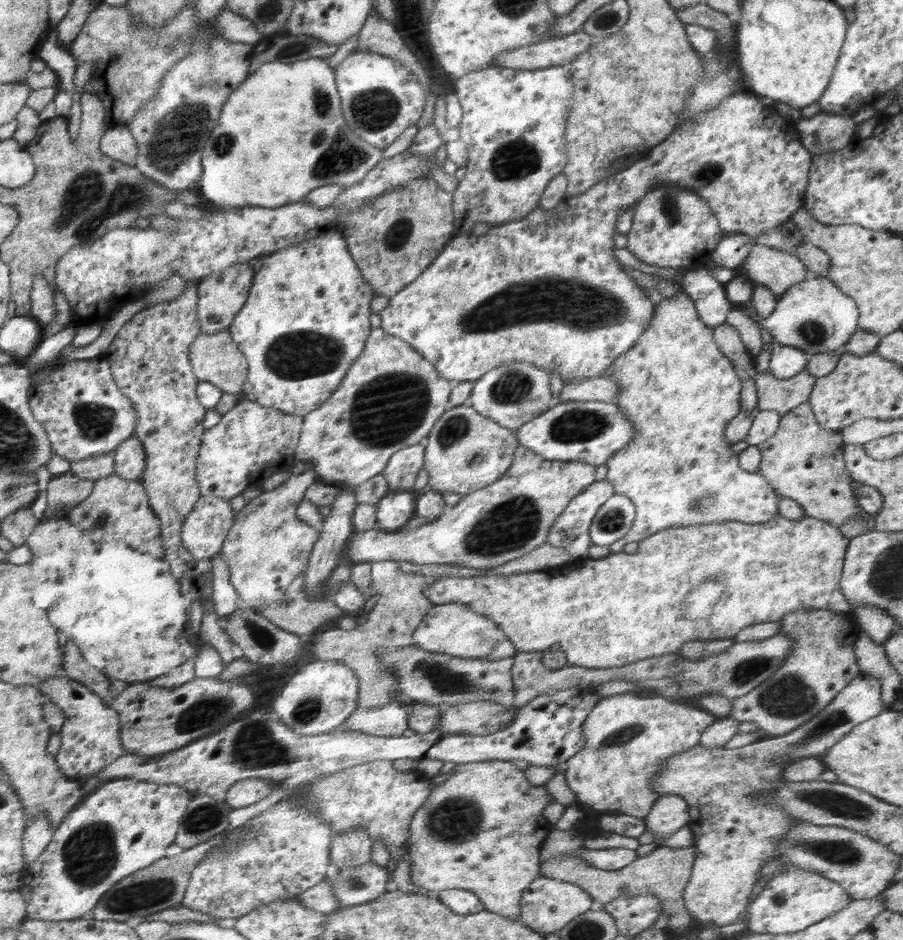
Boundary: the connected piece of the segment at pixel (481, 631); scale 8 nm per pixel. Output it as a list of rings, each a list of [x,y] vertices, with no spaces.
[[[451,602],[434,606],[414,632],[413,642],[422,650],[455,657],[498,661],[517,653],[513,642],[497,622],[473,611],[468,605]]]

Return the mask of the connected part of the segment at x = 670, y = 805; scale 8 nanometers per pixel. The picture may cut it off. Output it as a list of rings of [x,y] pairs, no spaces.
[[[677,794],[660,795],[655,800],[645,818],[645,824],[656,836],[654,842],[658,847],[662,847],[659,844],[665,841],[665,838],[687,825],[688,809],[686,799]]]

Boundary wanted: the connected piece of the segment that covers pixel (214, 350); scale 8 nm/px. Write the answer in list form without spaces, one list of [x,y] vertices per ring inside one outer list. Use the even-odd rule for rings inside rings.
[[[228,329],[214,334],[198,333],[192,348],[189,349],[189,354],[192,359],[193,373],[200,381],[211,382],[224,393],[241,392],[247,377],[248,363],[236,341],[230,338]]]

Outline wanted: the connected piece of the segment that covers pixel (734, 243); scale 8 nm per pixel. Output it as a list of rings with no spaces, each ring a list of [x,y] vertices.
[[[725,234],[708,259],[712,262],[715,269],[726,267],[735,270],[746,260],[754,242],[755,239],[749,234]]]

